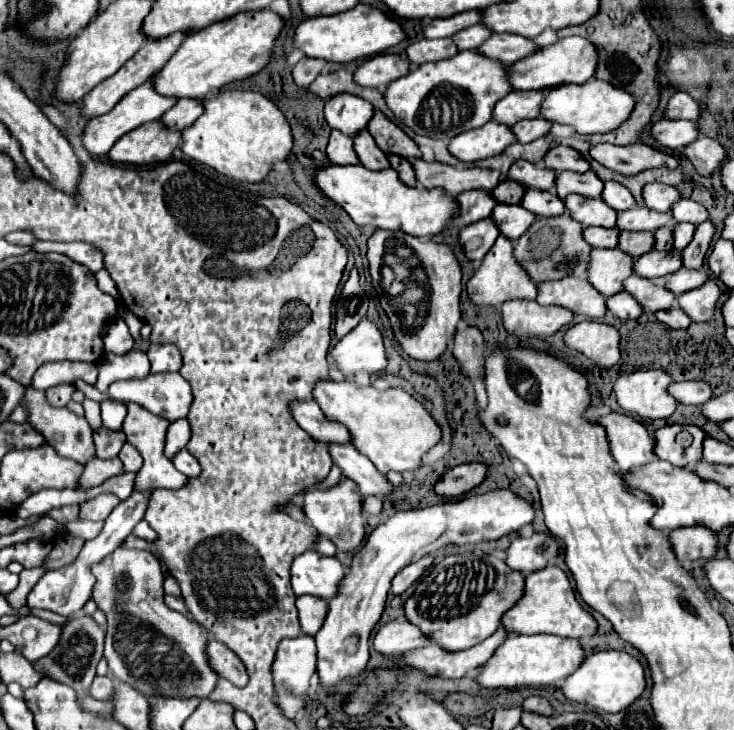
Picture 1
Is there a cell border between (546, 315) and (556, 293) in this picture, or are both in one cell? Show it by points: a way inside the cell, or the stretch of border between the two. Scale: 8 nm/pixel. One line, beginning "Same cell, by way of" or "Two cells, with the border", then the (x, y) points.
Two cells, with the border (536, 300), (539, 304), (542, 304), (543, 306), (555, 305), (558, 307), (568, 308), (570, 311), (573, 311), (578, 317)

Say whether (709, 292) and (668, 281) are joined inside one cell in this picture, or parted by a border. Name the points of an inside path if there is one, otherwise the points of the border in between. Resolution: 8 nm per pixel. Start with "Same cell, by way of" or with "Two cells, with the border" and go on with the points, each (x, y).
Two cells, with the border (677, 295), (681, 295), (685, 292), (690, 292), (695, 288), (700, 288), (703, 284), (705, 284), (705, 282), (709, 279), (710, 276)

